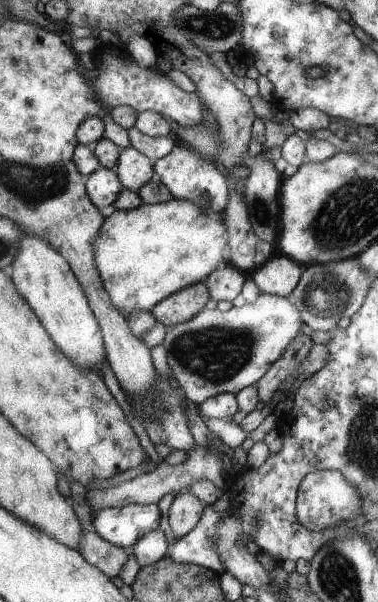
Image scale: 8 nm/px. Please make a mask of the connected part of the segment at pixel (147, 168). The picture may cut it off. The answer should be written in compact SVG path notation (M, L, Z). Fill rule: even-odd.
M130 145L121 150L117 165L113 170L118 174L118 178L125 189L138 192L153 177L151 162L151 159L143 155L138 148L133 148Z

